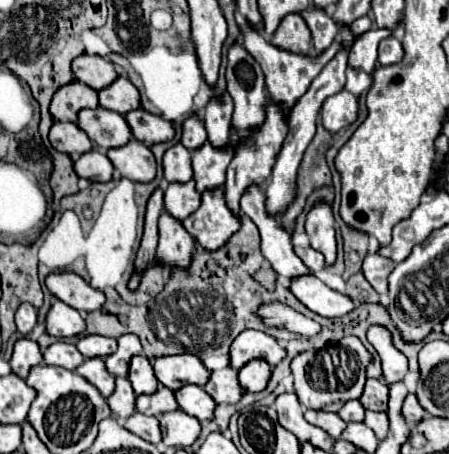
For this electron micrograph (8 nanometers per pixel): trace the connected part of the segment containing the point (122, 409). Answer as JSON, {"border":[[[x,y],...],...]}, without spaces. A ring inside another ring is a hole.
{"border":[[[124,377],[116,379],[116,391],[108,399],[108,405],[110,405],[110,411],[120,419],[128,419],[136,411],[136,393],[132,391],[132,385],[128,379]]]}

